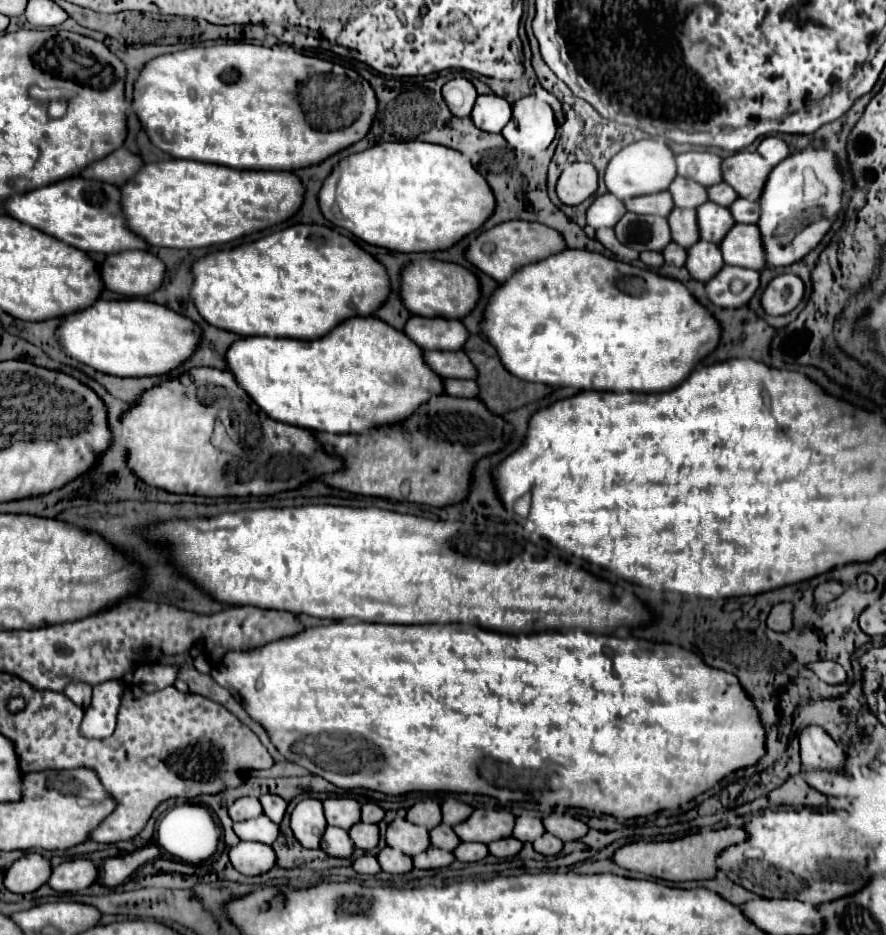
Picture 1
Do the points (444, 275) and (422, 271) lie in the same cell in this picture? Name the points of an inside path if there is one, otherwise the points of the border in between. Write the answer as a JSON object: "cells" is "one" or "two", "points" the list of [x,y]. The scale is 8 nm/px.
{"cells":"one","points":[[433,274]]}

